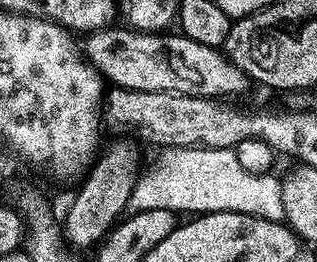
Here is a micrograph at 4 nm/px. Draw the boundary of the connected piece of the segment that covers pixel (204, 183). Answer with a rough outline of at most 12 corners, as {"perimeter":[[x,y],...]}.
{"perimeter":[[170,146],[128,210],[253,214],[284,222],[280,178],[235,149]]}

